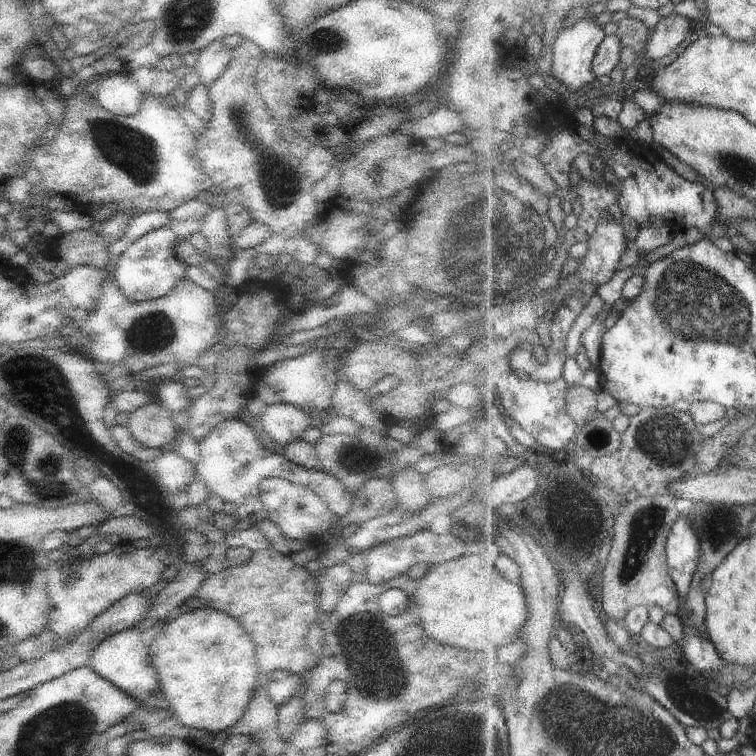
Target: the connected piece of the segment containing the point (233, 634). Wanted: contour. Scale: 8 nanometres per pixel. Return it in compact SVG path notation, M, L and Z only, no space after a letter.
M214 608L187 611L167 623L158 632L149 652L159 677L161 692L169 703L169 710L178 718L182 728L188 726L191 729L219 734L234 726L244 717L261 683L254 642L246 635L237 619Z

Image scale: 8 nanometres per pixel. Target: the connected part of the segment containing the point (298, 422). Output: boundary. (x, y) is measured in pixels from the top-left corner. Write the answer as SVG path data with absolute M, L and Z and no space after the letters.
M278 401L276 404L268 405L266 412L260 417L259 428L264 429L266 433L281 447L298 441L306 428L310 428L312 417L299 407Z

